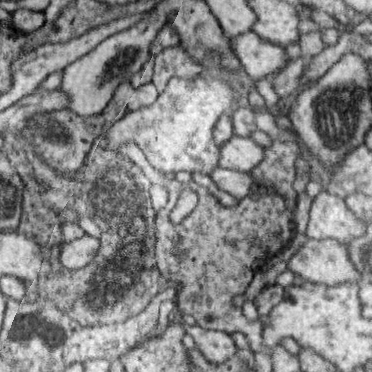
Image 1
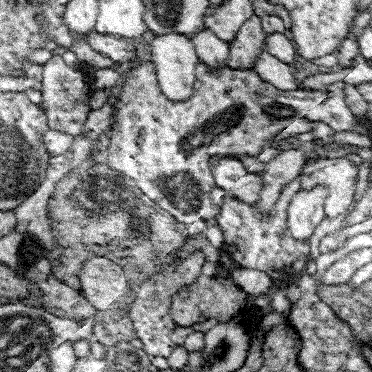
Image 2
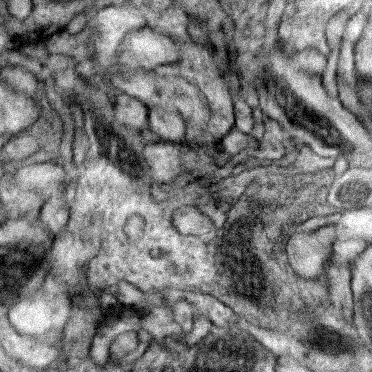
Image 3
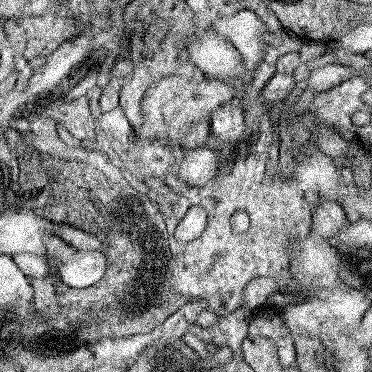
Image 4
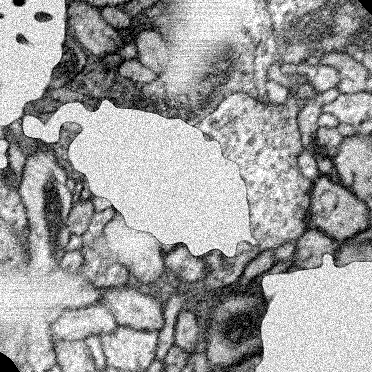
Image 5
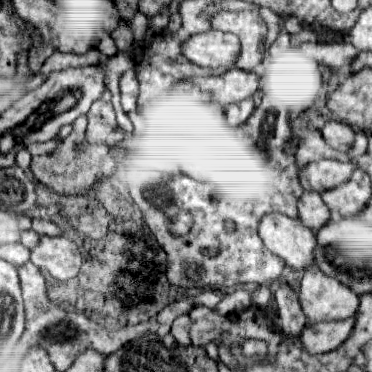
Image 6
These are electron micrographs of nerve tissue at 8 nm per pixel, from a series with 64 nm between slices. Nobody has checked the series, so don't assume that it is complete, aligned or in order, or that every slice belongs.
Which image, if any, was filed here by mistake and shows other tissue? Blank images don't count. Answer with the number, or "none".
none

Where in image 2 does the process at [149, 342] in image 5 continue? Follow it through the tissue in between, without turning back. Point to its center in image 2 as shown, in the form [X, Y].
[340, 172]

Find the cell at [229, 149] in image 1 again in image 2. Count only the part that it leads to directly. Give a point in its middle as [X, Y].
[229, 173]

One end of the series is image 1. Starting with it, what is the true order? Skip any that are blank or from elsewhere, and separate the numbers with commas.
1, 5, 4, 3, 6, 2

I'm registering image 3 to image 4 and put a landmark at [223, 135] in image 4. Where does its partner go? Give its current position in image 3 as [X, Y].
[134, 130]

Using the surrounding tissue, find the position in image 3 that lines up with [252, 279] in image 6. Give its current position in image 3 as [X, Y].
[117, 281]

